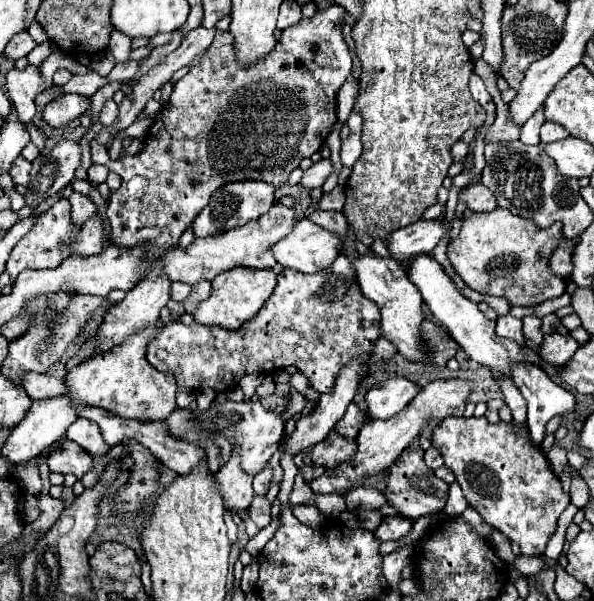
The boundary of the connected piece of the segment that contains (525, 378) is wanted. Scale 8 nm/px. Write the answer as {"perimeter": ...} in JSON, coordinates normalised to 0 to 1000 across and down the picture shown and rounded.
{"perimeter":[[[867,602],[864,616],[860,616],[860,629],[887,669],[887,709],[894,719],[894,735],[901,735],[907,742],[918,729],[918,705],[938,689],[961,686],[968,679],[968,659],[961,652],[955,652],[948,642],[934,639],[907,609],[897,609],[897,606]]]}

